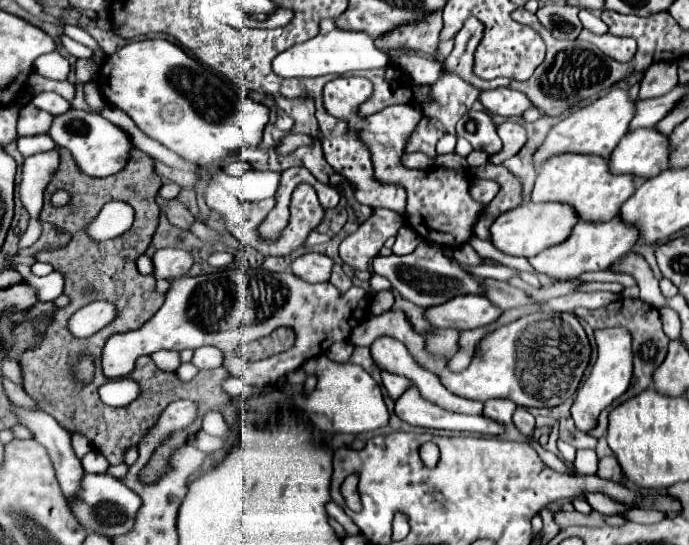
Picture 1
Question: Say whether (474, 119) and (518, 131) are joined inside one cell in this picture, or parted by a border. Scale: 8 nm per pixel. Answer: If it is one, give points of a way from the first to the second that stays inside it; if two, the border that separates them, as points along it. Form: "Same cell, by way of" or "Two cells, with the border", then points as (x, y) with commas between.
Two cells, with the border (489, 157), (498, 154), (503, 148), (503, 142), (496, 132), (496, 122)

